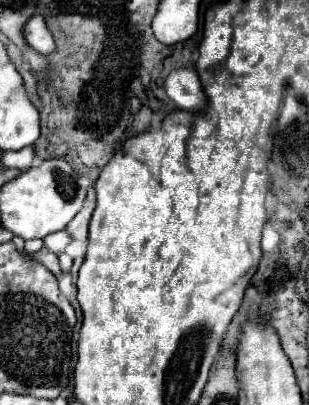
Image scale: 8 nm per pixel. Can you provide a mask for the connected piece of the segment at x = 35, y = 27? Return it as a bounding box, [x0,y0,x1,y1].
[24,16,54,56]

